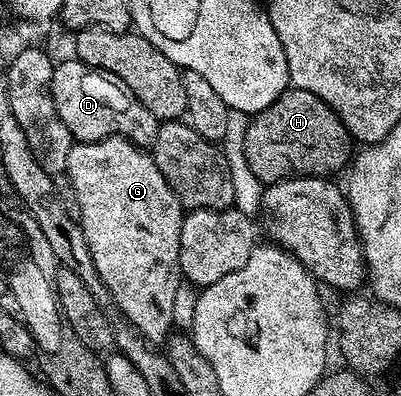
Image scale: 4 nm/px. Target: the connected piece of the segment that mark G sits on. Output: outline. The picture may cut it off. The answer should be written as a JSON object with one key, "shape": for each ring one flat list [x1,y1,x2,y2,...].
{"shape":[[113,135,95,143,75,142,68,153,68,165,64,174,70,179,69,190,74,191,78,202,84,241,92,253,98,282,108,294,133,330,151,345,165,344,175,326,173,306,180,284,180,229,184,208,176,193,168,185,164,173,156,165,149,150,135,145,131,140]]}

